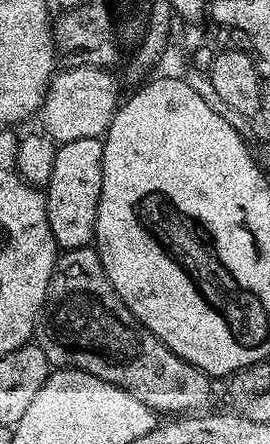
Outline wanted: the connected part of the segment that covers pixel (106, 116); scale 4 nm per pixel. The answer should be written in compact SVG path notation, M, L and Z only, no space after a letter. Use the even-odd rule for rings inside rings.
M69 68L51 81L46 99L42 102L41 129L55 143L61 144L85 138L102 138L120 105L113 73L102 68Z

